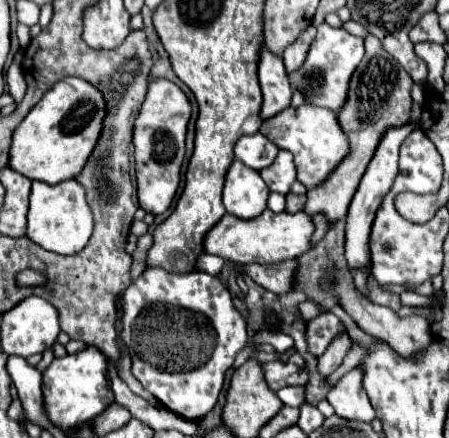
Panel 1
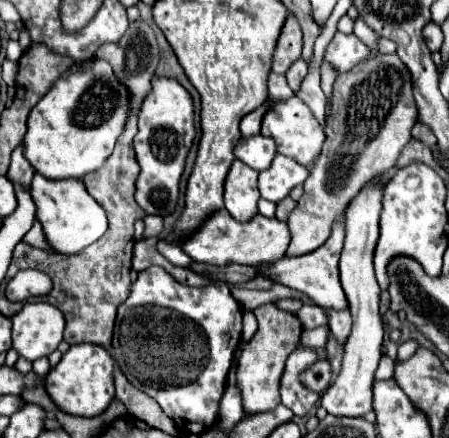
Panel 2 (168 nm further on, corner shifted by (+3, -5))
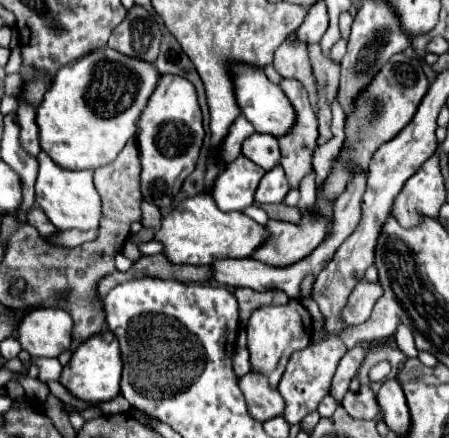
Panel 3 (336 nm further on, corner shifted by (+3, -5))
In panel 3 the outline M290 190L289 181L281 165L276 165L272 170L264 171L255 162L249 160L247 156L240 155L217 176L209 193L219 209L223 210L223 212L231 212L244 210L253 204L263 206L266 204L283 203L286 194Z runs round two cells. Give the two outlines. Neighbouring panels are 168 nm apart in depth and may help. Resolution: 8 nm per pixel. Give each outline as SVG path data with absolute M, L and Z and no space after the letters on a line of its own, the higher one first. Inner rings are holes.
M240 155L217 176L209 193L223 212L244 210L255 204L254 193L264 174L263 168Z
M276 165L272 170L266 171L262 176L254 193L255 204L263 206L266 204L283 203L283 200L291 190L281 165Z

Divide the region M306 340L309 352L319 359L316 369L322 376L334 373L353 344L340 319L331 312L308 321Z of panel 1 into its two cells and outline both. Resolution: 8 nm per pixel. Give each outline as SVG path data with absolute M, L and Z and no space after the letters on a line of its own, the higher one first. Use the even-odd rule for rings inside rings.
M333 313L320 314L311 321L308 321L306 340L308 350L319 358L325 353L329 343L337 337L337 334L344 332L345 328Z
M346 332L337 334L337 337L329 343L325 353L319 356L317 370L322 376L329 376L334 373L335 369L343 363L343 358L349 353L352 348L352 340Z

